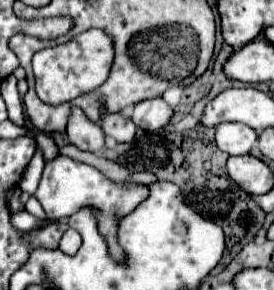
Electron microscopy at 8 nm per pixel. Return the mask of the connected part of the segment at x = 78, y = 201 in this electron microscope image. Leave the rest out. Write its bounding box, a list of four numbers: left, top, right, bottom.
[35,155,147,261]

